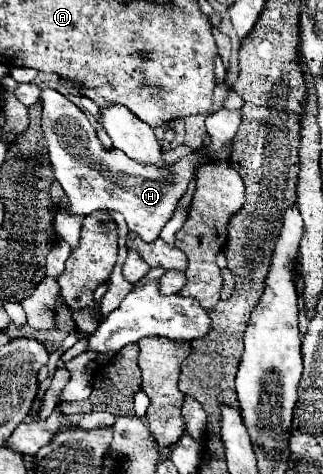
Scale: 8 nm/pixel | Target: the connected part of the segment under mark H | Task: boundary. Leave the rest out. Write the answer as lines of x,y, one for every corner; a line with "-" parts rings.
43,89
41,107
41,125
47,139
51,167
67,195
67,203
61,205
61,209
81,217
97,209
117,211
123,215
129,231
137,233
145,243
153,243
183,197
191,175
195,173
193,161
197,157
187,155
177,161
173,165
173,181
165,181
165,175
159,169
129,161
129,157
115,147
105,149
87,115
55,89

